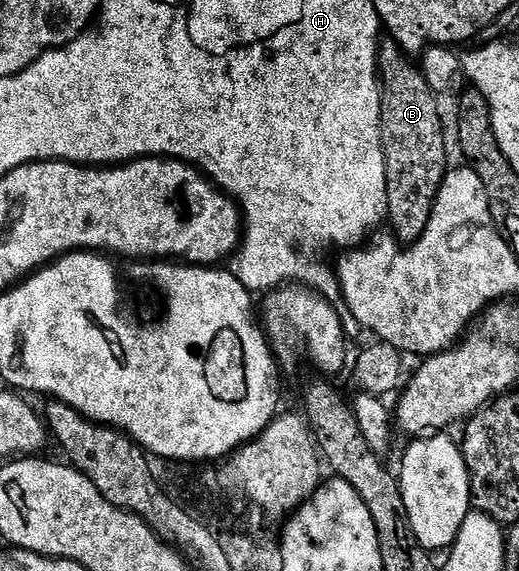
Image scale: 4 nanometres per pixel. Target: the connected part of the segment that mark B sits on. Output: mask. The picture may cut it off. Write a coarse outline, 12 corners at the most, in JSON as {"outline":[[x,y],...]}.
{"outline":[[380,43],[387,220],[425,234],[449,171],[440,97]]}

